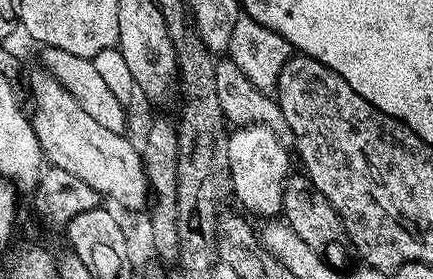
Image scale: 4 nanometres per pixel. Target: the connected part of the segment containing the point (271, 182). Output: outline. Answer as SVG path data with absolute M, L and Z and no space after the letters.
M244 124L235 127L228 135L226 153L234 187L233 199L238 199L247 213L266 216L262 218L274 218L281 213L286 178L292 172L291 153L288 148L286 153L285 146L278 140L281 140L279 133L272 131L267 124Z

